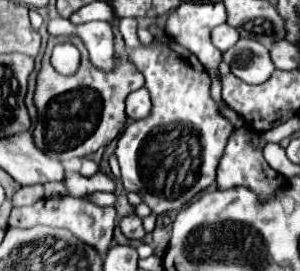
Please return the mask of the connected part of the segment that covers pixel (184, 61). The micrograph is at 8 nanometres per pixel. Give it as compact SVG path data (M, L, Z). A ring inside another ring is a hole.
M150 25L148 29L154 41L132 49L130 61L146 77L152 111L148 117L126 125L114 151L122 169L124 189L138 193L152 209L152 215L144 219L146 233L154 229L158 215L182 209L216 181L216 163L224 153L228 135L234 131L234 125L210 97L210 75L196 55L180 47L158 25Z

